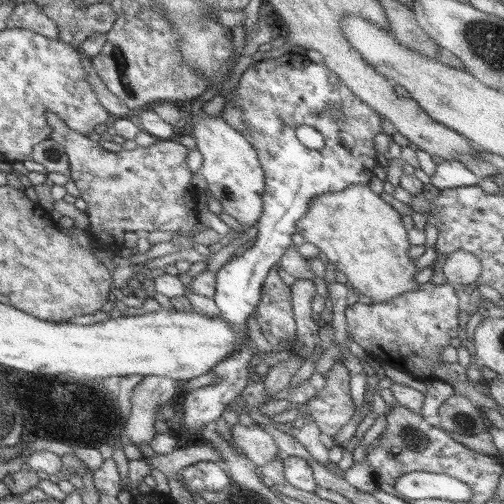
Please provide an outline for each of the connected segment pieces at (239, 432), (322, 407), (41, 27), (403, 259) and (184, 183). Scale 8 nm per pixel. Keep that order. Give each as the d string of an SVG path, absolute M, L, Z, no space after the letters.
M236 424L230 429L232 442L242 450L244 456L249 458L258 468L270 462L279 454L275 440L260 426L242 426Z
M340 360L325 374L326 384L308 402L305 416L318 424L320 432L335 437L355 413L350 394L350 373Z
M34 1L17 5L11 14L9 26L31 30L46 38L61 39L57 24Z
M350 185L340 193L314 198L308 207L308 213L296 223L296 233L301 234L306 242L318 247L319 252L326 254L330 265L348 279L352 293L360 293L378 303L394 301L398 299L398 295L418 289L419 283L412 278L419 272L416 270L416 262L409 257L407 251L411 244L402 217L380 195L372 192L368 185Z
M47 112L48 124L53 128L50 139L62 146L69 162L69 175L76 188L80 191L79 198L86 201L86 215L90 220L88 229L94 234L95 240L113 242L123 245L123 235L126 232L147 234L153 231L174 232L182 236L193 236L198 226L196 216L196 191L192 186L192 172L186 163L190 153L178 139L165 141L159 139L156 144L134 150L108 152L98 142L93 142L86 135L77 134L68 128L53 112Z

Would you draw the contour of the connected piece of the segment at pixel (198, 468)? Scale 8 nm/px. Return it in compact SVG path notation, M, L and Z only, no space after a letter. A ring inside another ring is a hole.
M197 462L187 466L180 473L186 480L188 488L197 493L202 490L218 493L231 481L229 473L217 462Z

